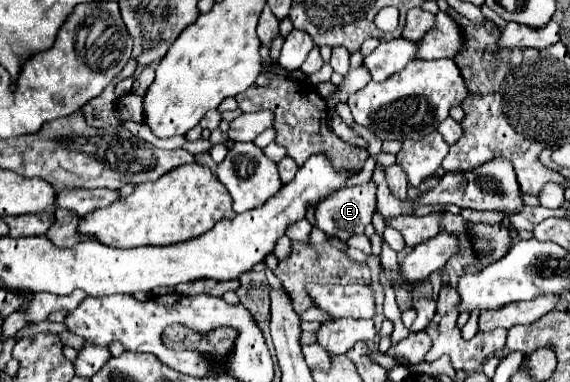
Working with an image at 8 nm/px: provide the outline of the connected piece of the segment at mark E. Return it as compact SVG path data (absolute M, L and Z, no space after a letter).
M373 179L365 185L335 191L331 199L319 203L319 211L315 211L315 227L339 237L341 241L347 241L355 233L363 233L375 211L375 191L377 183Z

